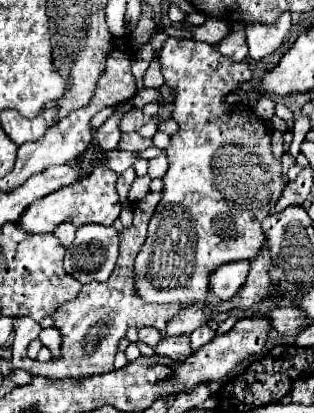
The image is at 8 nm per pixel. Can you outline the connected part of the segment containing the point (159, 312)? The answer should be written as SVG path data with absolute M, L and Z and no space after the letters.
M147 193L141 201L133 205L133 213L135 213L133 225L119 233L119 259L117 259L117 269L113 271L113 275L105 283L83 285L77 299L63 303L55 311L53 321L63 337L63 345L61 345L63 355L61 359L49 361L49 375L45 377L81 379L81 377L109 373L113 371L117 345L127 335L129 327L155 327L164 332L167 323L183 309L183 305L179 303L167 303L167 305L145 303L137 295L137 287L135 287L135 273L133 273L135 257L145 243L147 223L159 201L161 201L161 193Z

